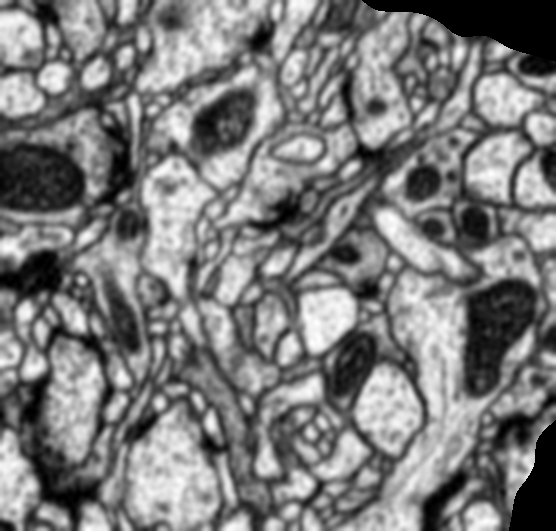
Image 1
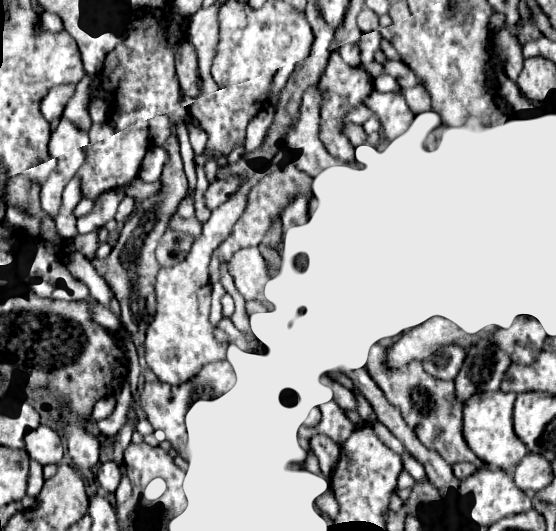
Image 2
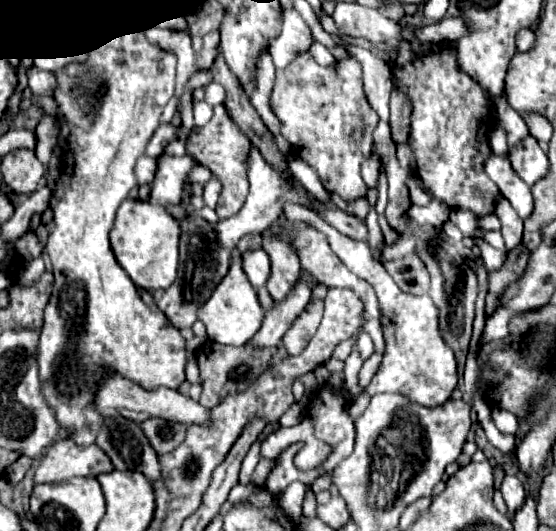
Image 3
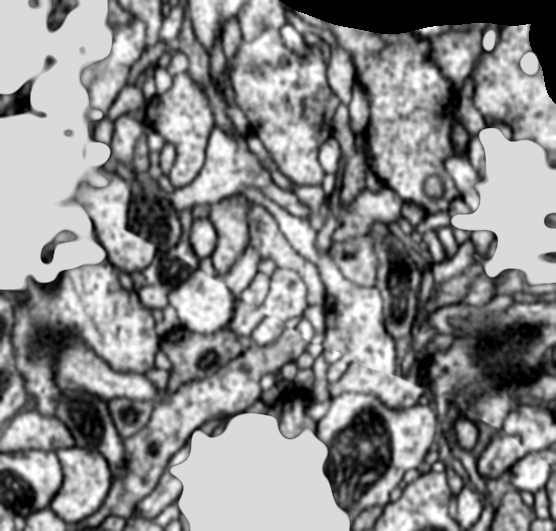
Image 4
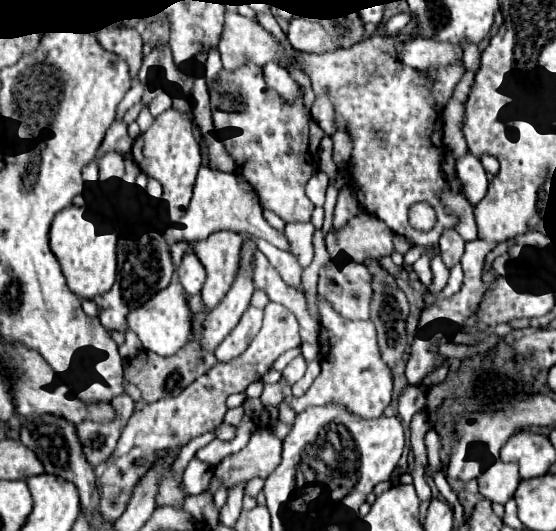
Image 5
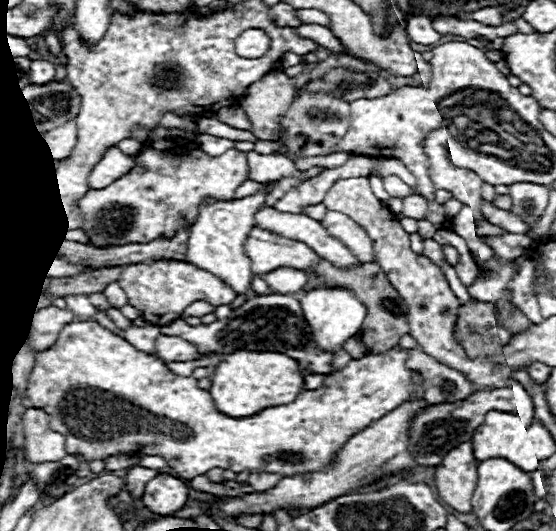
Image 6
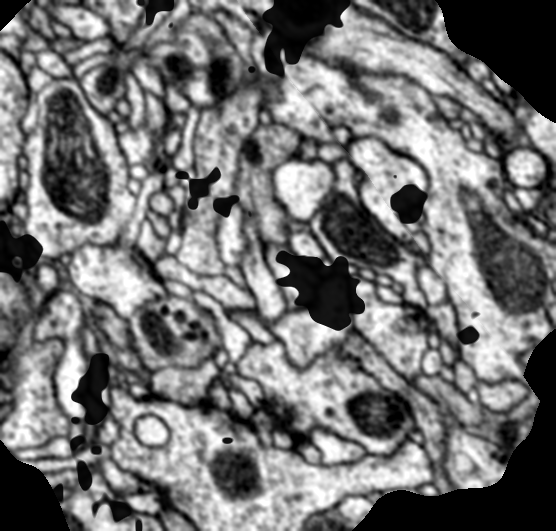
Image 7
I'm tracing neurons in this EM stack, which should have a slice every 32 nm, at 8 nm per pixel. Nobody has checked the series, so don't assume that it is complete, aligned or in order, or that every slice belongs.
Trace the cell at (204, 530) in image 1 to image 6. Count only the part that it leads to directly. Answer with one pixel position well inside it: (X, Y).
(185, 62)

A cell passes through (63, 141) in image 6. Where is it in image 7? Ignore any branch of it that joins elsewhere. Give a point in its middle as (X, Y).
(357, 508)

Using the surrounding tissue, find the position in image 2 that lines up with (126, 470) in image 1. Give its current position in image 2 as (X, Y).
(211, 52)

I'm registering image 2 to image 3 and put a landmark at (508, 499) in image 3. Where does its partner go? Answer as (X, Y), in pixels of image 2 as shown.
(115, 484)

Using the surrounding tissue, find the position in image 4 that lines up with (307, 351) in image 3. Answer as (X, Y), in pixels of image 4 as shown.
(278, 346)

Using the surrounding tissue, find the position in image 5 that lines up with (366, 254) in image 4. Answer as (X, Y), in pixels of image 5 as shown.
(358, 286)

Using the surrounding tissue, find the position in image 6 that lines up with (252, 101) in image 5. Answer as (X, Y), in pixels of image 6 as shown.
(121, 201)

